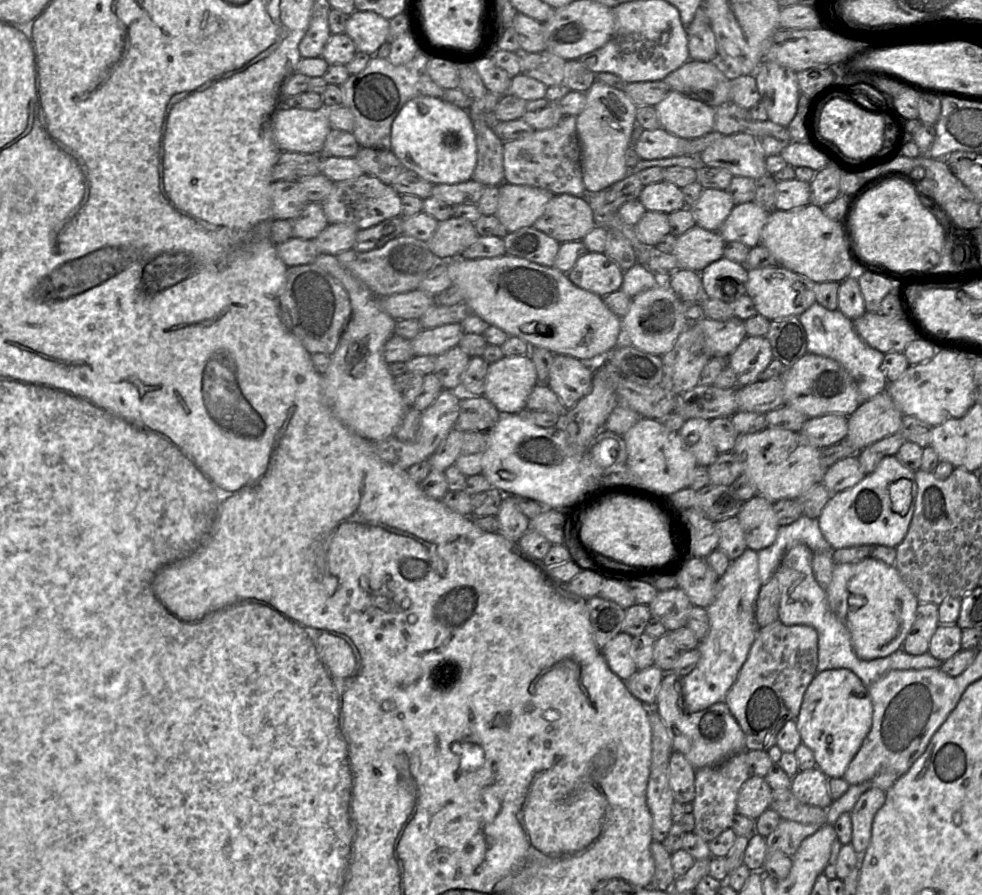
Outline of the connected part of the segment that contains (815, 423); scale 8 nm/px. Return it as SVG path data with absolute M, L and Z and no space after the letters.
M826 414L808 418L799 433L813 446L823 449L841 442L848 432L848 416Z

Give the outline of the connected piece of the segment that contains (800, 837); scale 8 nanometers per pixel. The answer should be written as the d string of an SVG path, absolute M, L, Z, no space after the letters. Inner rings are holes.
M781 819L776 829L766 837L767 852L782 851L791 857L801 842L819 830L821 826L820 824L803 824Z

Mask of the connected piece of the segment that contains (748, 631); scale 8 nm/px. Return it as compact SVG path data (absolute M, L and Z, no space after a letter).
M747 548L739 558L731 562L725 574L720 577L716 598L706 608L710 620L710 631L698 646L700 660L691 673L681 678L685 705L690 712L701 711L715 703L724 702L726 694L737 680L758 632L755 621L755 604L761 587L758 553Z

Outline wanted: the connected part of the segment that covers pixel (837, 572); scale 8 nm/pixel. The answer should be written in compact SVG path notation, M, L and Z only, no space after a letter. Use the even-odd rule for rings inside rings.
M872 557L864 558L856 563L836 564L832 581L825 592L831 611L849 630L854 652L860 659L884 658L902 649L904 640L915 622L920 602L895 566L890 566Z

